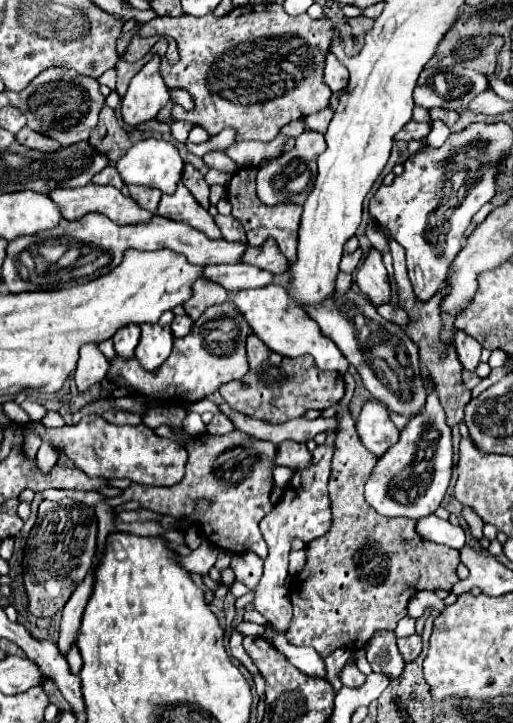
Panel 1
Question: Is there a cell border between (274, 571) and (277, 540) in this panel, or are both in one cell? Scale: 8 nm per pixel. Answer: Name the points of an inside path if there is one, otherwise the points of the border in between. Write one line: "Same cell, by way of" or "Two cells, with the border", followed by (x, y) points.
Same cell, by way of (274, 555)

